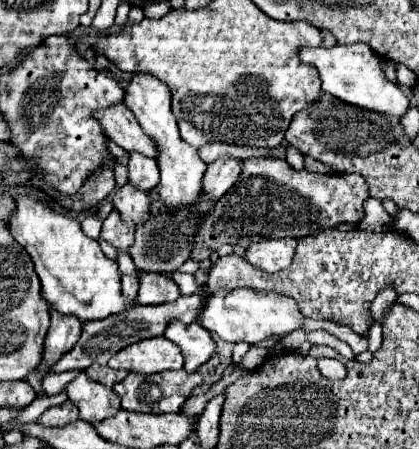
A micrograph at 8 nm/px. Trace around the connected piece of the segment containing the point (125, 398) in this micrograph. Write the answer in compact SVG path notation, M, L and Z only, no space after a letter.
M160 371L152 375L142 373L128 373L128 377L114 385L114 391L122 397L122 407L128 411L140 411L140 413L178 413L186 397L192 393L196 385L202 383L200 373L186 373L180 371Z

